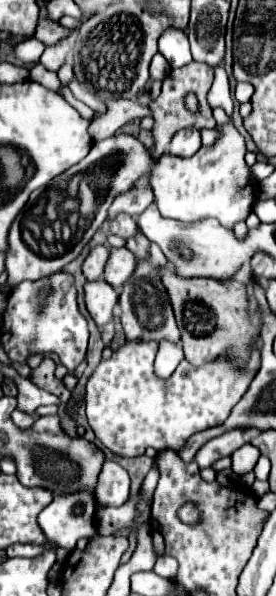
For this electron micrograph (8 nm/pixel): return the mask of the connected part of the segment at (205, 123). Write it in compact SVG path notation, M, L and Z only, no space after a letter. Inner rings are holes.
M196 61L180 67L180 69L172 69L168 73L168 77L164 79L164 85L162 85L162 93L150 101L150 113L152 113L152 119L154 119L154 125L152 125L152 139L154 139L154 149L150 151L152 159L158 161L166 149L168 149L168 141L172 139L172 135L180 129L186 129L186 127L194 127L198 131L202 129L212 129L216 127L216 121L212 117L212 109L208 107L208 101L206 101L206 93L210 91L212 87L212 81L214 81L214 73L212 73L212 67L210 65L200 65ZM188 93L194 93L198 97L198 111L192 113L190 109L186 109L186 95Z

